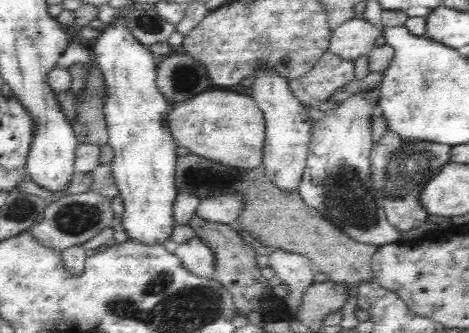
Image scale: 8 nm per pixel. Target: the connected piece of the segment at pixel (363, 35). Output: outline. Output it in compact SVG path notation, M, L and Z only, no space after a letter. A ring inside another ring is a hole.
M355 16L334 30L329 51L344 60L356 60L376 47L381 30L361 17Z

